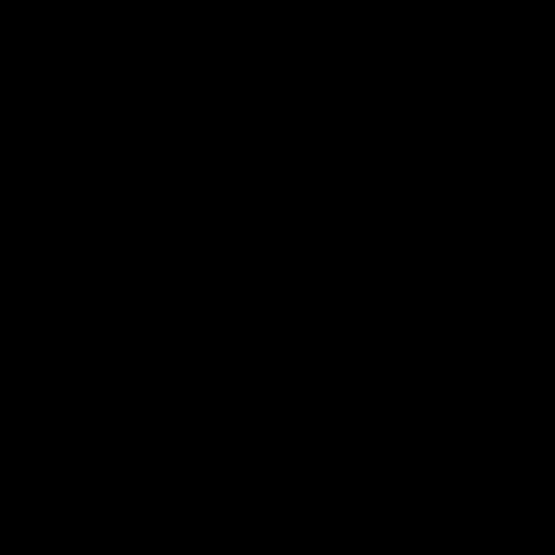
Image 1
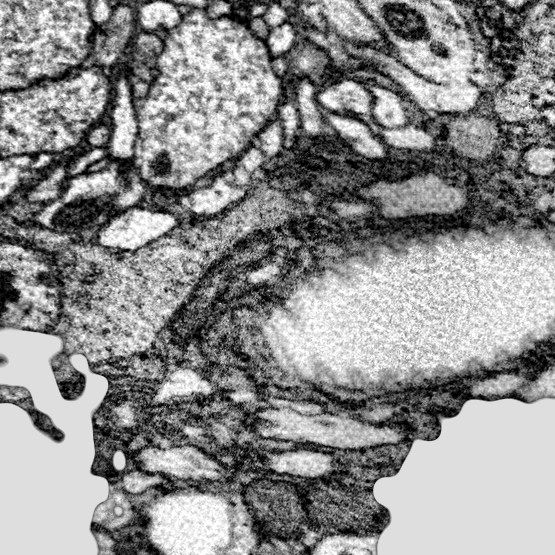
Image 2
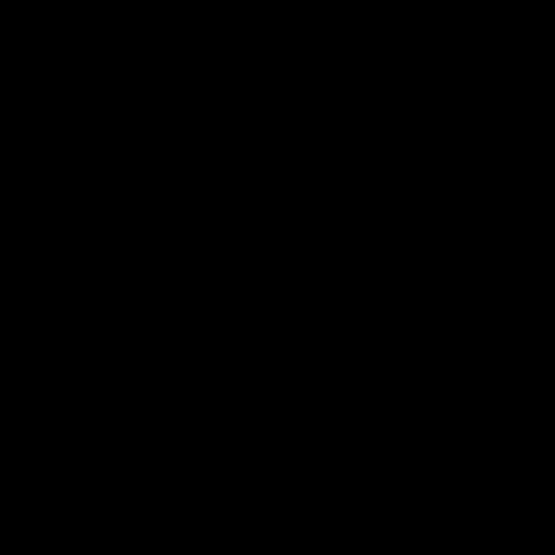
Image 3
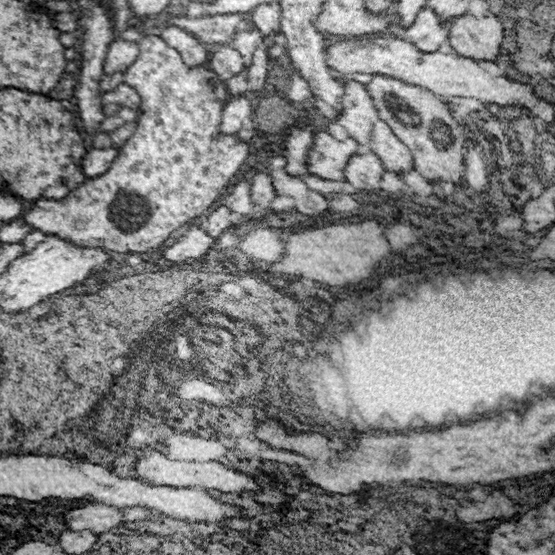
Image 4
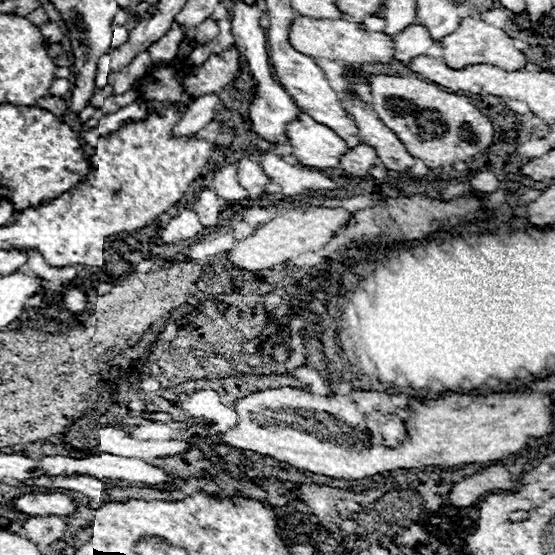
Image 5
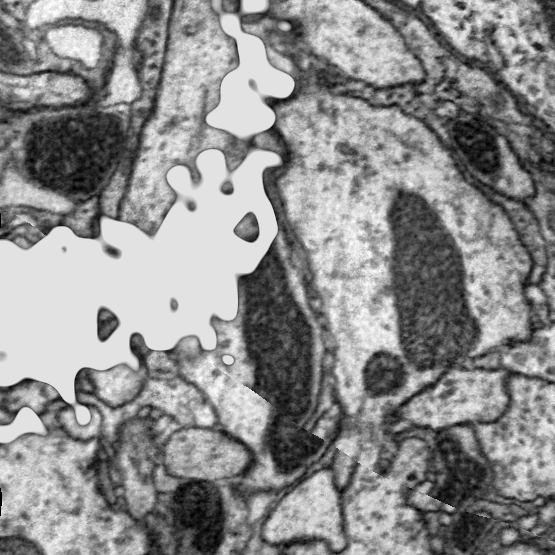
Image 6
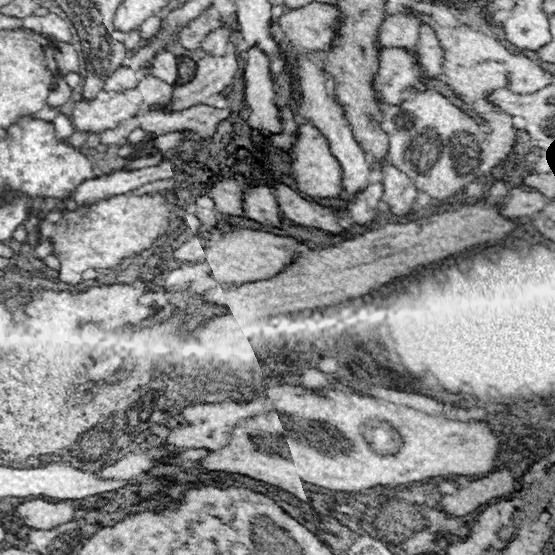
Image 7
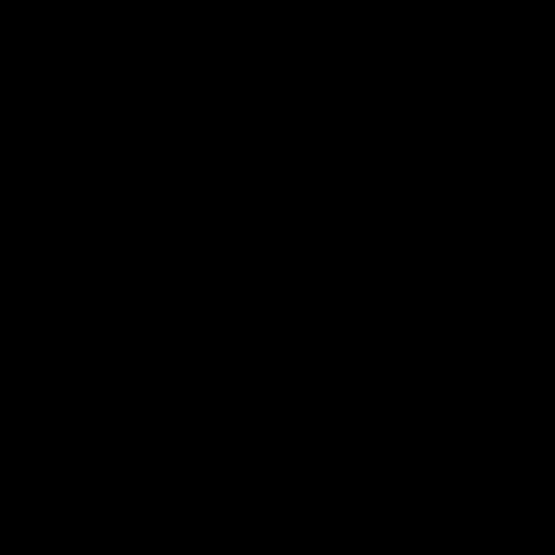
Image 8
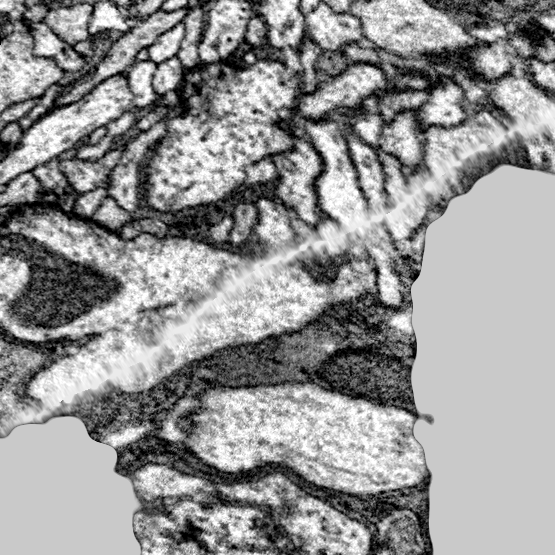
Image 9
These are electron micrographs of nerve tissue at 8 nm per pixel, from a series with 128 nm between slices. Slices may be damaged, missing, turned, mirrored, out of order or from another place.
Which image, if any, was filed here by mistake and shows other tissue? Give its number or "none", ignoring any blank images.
6

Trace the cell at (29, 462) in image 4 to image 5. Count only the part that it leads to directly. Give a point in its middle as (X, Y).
(131, 470)

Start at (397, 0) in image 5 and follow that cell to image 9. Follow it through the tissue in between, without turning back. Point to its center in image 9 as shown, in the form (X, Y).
(394, 101)

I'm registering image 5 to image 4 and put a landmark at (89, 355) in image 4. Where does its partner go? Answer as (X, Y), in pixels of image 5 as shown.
(77, 373)

